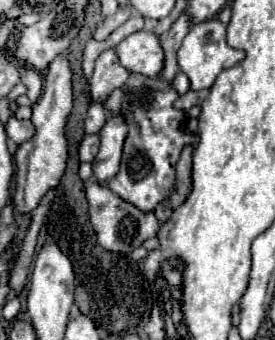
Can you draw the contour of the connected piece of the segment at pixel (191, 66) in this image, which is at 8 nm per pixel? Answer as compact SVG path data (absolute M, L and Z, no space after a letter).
M210 18L210 20L194 24L192 30L188 32L188 36L184 38L180 50L178 50L178 66L190 78L192 90L210 88L212 82L218 78L218 74L222 70L232 68L242 58L244 58L242 50L234 50L234 48L228 46L228 42L226 42L226 24L220 22L218 18Z

